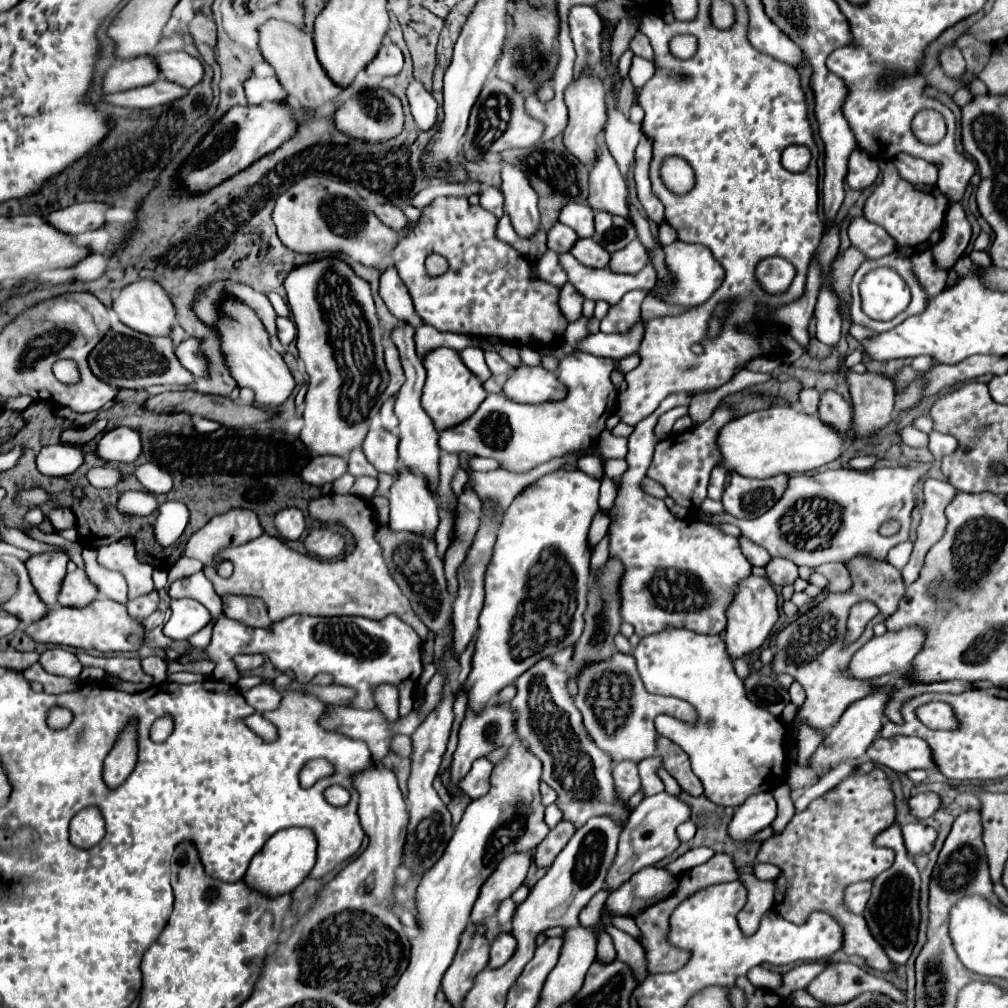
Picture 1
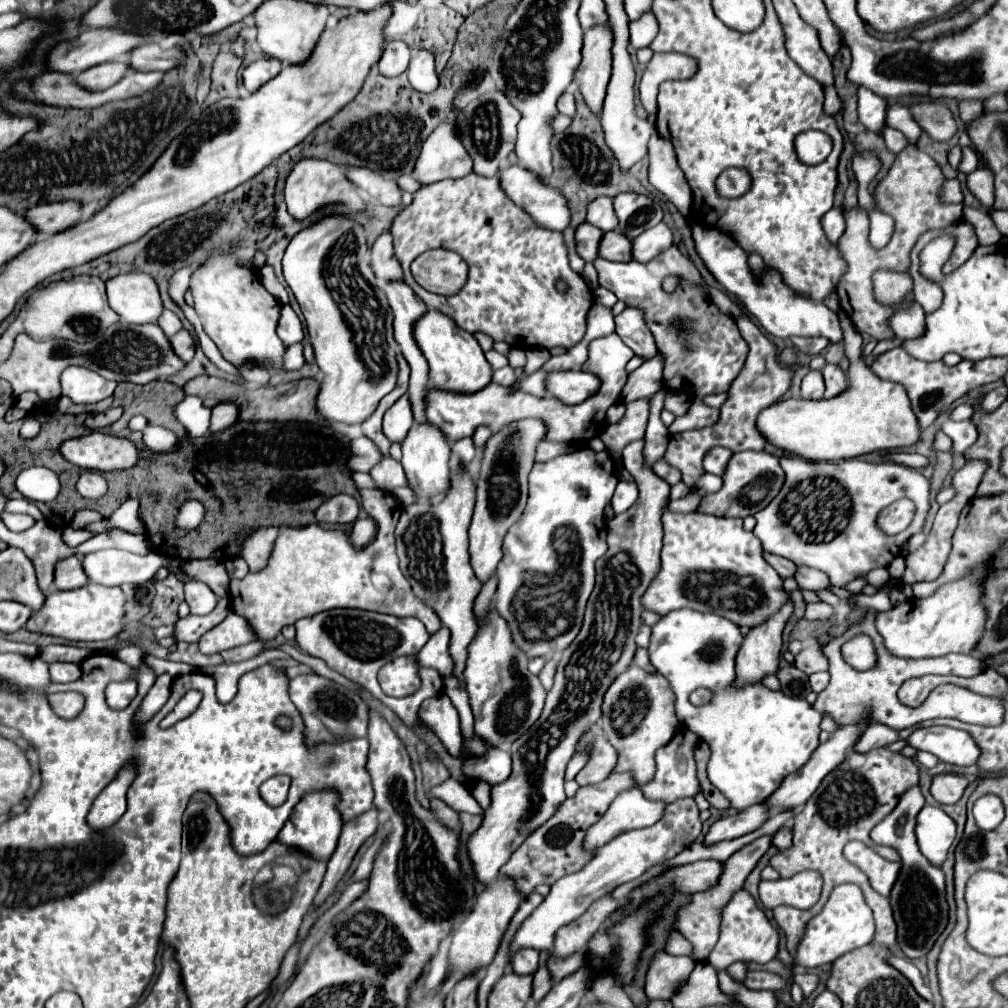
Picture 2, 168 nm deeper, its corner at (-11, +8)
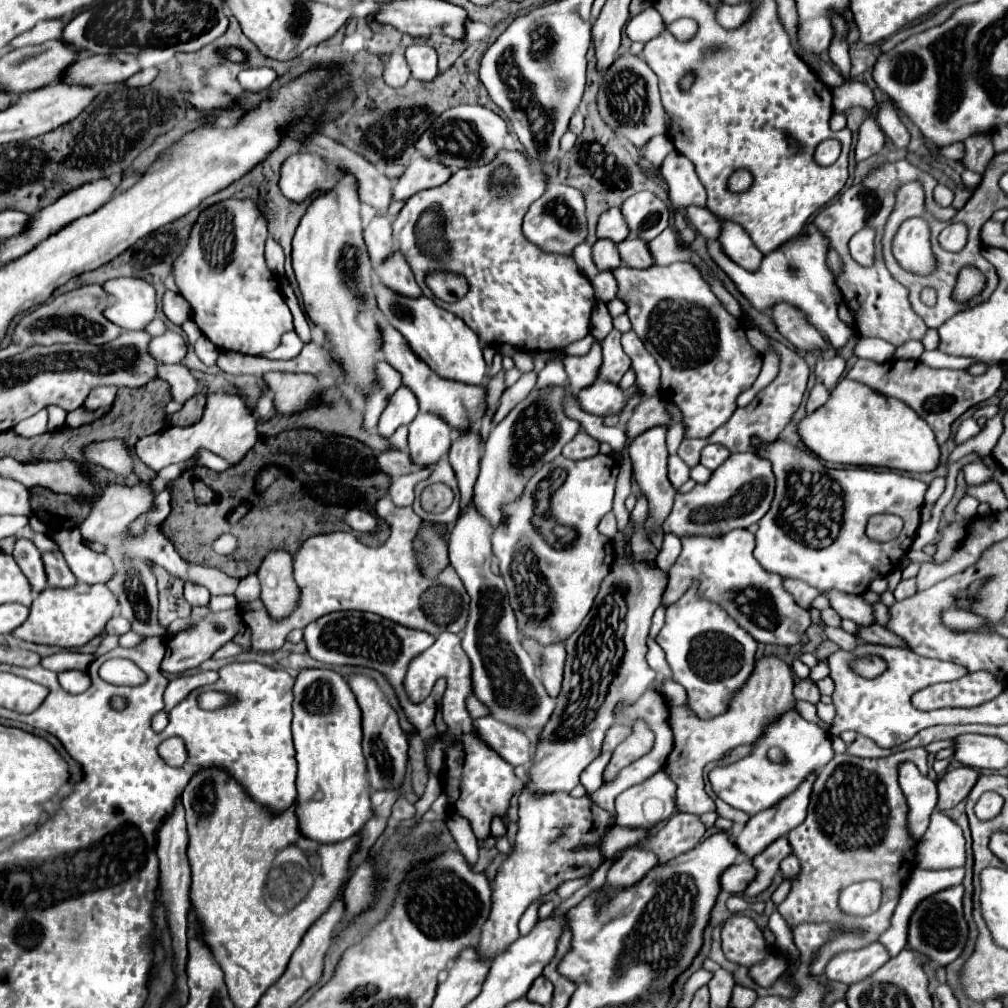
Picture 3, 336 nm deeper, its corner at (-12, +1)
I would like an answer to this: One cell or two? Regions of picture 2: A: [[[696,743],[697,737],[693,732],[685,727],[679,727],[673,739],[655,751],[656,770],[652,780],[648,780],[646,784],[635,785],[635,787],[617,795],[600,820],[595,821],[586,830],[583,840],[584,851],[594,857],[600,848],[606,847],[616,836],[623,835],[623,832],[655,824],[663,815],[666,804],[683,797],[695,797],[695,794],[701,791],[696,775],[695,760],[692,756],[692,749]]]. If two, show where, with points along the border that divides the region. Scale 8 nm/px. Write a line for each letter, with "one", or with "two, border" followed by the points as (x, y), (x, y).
A: two, border (640, 785), (639, 788), (649, 799), (661, 801), (665, 805)

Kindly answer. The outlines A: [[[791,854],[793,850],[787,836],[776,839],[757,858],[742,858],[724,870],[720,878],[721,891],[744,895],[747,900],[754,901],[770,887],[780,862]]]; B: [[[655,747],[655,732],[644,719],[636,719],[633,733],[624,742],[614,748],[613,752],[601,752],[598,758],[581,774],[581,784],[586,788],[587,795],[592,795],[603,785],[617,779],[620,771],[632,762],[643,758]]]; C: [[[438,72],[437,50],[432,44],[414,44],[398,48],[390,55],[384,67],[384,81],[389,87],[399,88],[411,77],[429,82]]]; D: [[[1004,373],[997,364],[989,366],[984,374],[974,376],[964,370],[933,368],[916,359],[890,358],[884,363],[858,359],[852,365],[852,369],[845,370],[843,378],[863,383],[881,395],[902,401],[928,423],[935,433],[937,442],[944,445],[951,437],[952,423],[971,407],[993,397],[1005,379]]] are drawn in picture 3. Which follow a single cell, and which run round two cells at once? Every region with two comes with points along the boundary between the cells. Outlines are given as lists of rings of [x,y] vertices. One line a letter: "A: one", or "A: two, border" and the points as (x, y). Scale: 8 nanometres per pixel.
A: two, border (751, 860), (756, 874), (745, 887), (744, 894)
B: two, border (611, 752), (602, 772), (603, 781)
C: two, border (403, 48), (404, 58), (411, 76)
D: one

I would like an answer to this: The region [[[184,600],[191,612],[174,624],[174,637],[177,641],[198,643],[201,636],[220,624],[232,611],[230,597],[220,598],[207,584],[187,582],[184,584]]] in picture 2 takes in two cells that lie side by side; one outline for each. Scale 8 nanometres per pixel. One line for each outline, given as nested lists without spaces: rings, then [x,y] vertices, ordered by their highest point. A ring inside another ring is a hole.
[[[191,581],[184,585],[184,600],[189,604],[192,615],[206,616],[215,609],[220,597],[216,596],[207,584]]]
[[[230,597],[220,598],[217,606],[206,616],[192,615],[177,620],[174,637],[177,641],[198,643],[201,636],[220,624],[232,611]]]

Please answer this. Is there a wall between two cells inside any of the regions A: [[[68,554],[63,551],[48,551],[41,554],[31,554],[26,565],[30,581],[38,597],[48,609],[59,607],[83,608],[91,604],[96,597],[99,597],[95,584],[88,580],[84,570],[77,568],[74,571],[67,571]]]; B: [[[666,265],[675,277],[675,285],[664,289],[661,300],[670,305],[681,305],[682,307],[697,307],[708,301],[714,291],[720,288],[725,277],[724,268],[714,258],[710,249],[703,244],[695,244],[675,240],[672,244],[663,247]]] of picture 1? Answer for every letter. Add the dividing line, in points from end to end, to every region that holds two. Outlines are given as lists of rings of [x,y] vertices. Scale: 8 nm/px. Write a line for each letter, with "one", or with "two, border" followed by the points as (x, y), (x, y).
A: two, border (67, 571), (59, 587), (58, 605)
B: one

